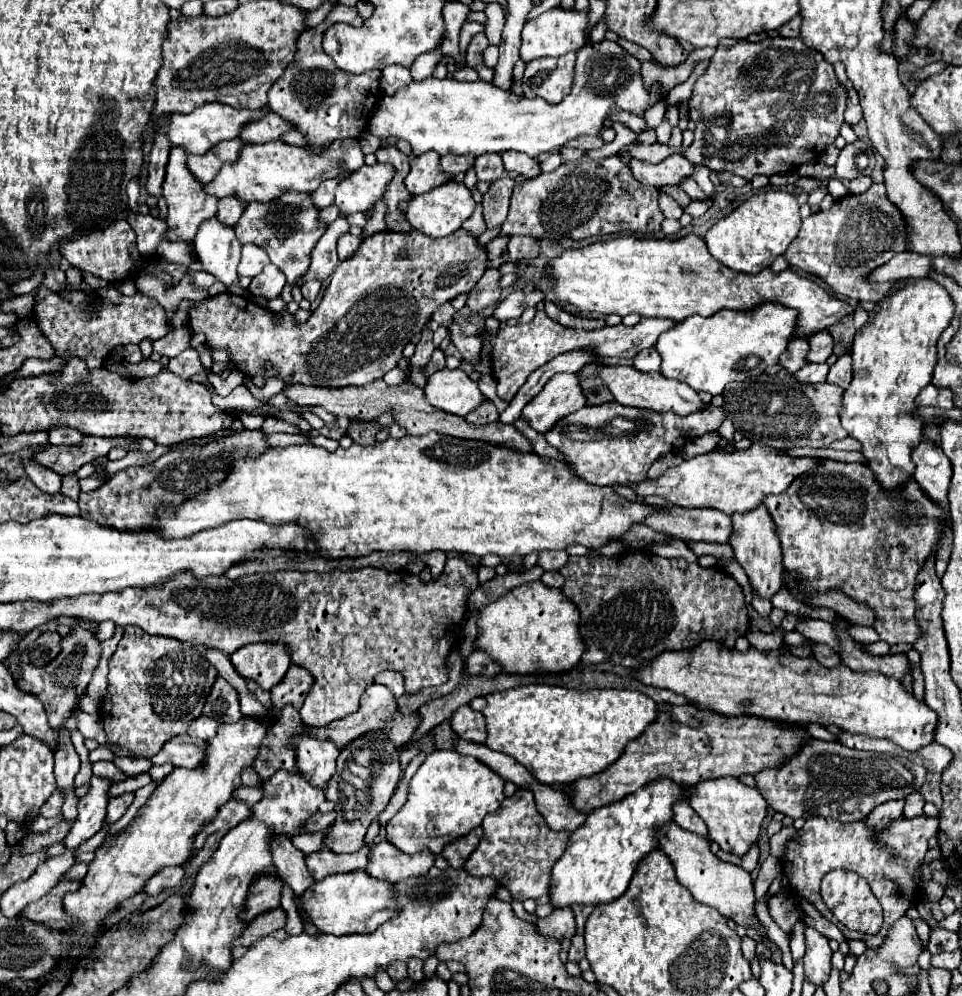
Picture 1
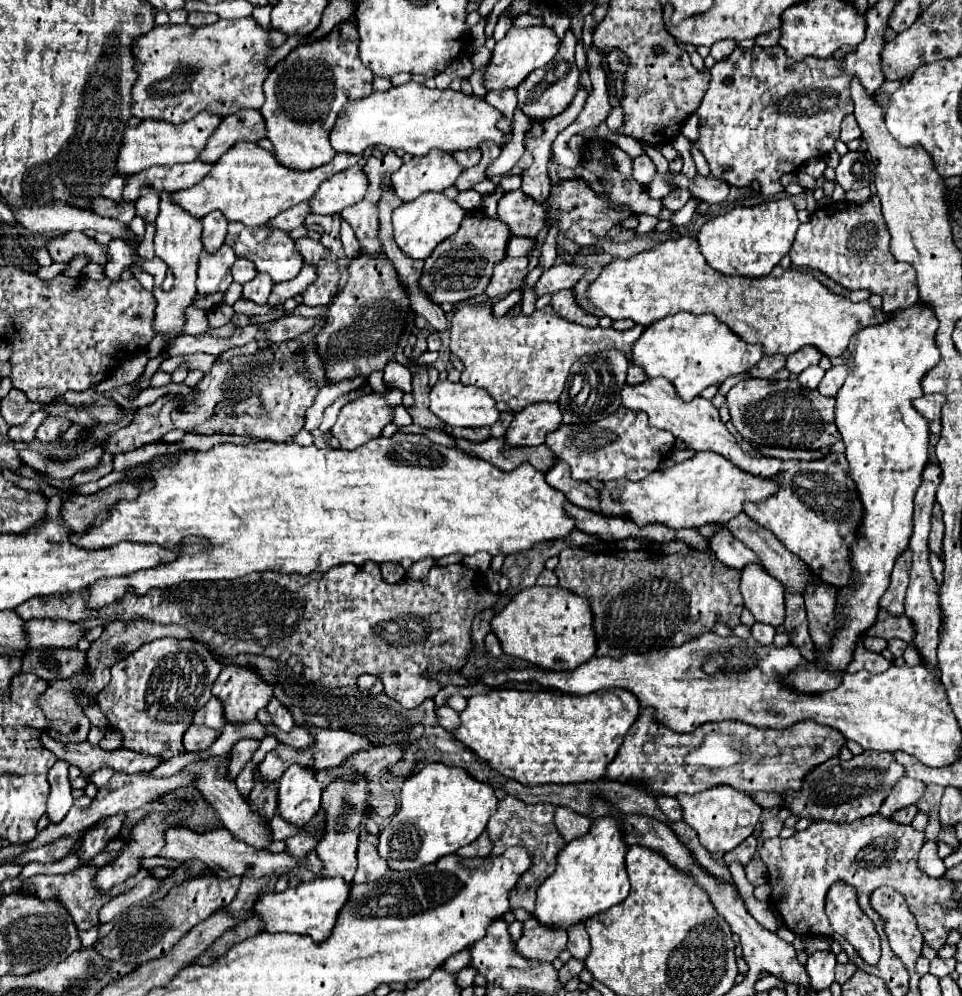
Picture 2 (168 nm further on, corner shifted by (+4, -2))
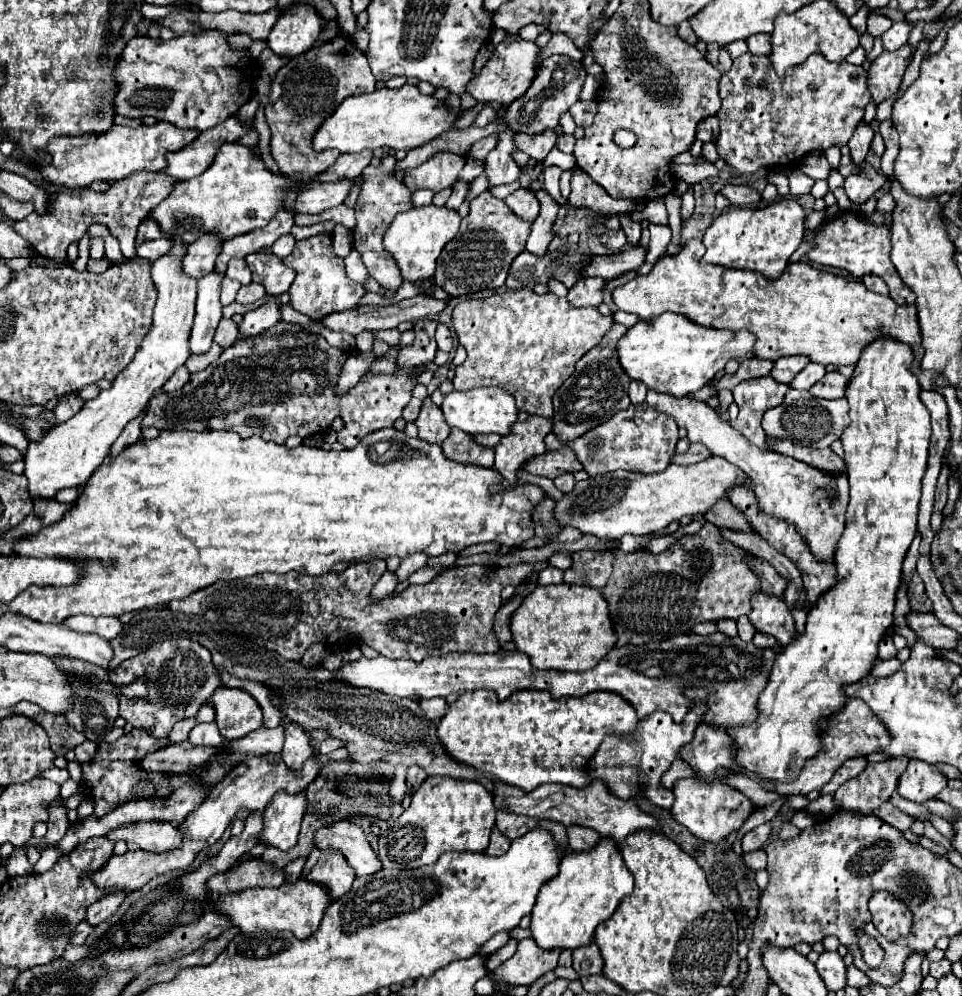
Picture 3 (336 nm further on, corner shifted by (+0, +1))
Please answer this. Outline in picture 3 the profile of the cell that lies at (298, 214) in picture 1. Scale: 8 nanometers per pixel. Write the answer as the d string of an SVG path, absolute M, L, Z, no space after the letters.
M269 248L253 254L253 280L261 282L267 288L267 294L277 296L289 290L295 274L285 266L283 258L275 256Z

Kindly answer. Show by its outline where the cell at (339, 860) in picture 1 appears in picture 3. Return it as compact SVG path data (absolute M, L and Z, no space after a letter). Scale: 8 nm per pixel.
M155 820L117 828L117 830L109 832L107 838L113 842L131 840L131 842L139 844L139 848L149 850L149 852L169 852L169 850L181 846L181 842L183 842L179 828L175 828L169 822L155 822Z

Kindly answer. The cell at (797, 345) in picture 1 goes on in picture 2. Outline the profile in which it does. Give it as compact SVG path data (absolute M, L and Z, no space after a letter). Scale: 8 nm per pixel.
M763 357L755 367L747 371L747 375L753 379L773 379L773 375L785 367L785 361L787 357Z

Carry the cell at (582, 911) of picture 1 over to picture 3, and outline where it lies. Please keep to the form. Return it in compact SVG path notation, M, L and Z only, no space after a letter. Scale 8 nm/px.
M591 942L589 946L581 946L573 950L573 970L583 978L591 974L601 974L603 958L599 954L599 948Z

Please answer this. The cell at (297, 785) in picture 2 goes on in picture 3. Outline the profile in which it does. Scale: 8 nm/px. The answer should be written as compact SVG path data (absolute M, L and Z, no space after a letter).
M279 790L265 808L265 828L261 840L279 850L289 850L297 844L301 820L307 810L305 794L287 794Z

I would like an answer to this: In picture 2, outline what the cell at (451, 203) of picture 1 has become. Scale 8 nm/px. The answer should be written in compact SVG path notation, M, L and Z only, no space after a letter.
M423 193L415 201L403 203L399 209L393 211L393 239L407 257L425 261L441 241L445 241L459 229L463 217L465 209L447 199L443 193Z

